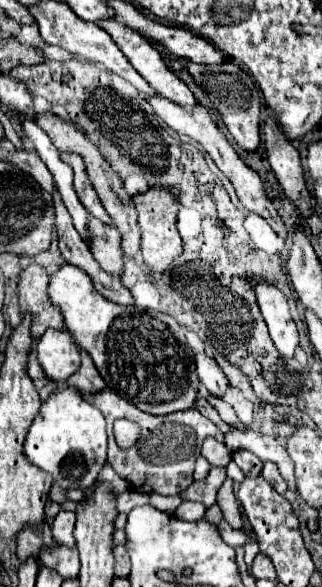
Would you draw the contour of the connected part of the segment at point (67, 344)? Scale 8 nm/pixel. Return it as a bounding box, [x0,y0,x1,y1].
[36,328,80,382]

